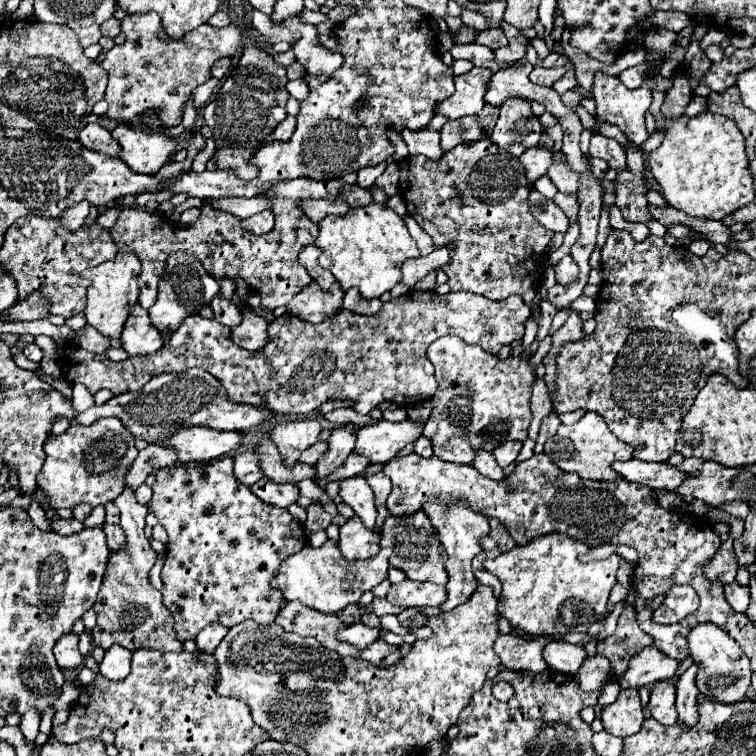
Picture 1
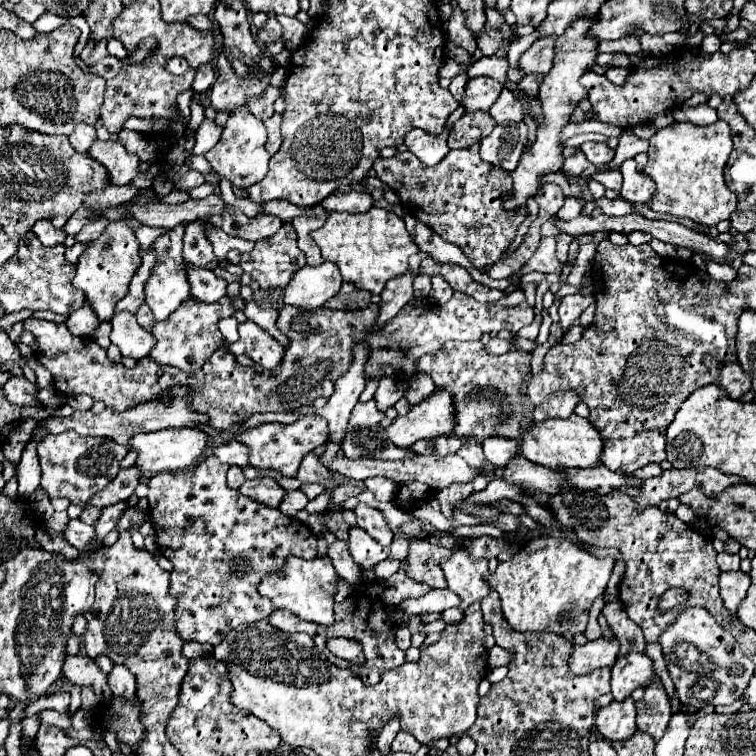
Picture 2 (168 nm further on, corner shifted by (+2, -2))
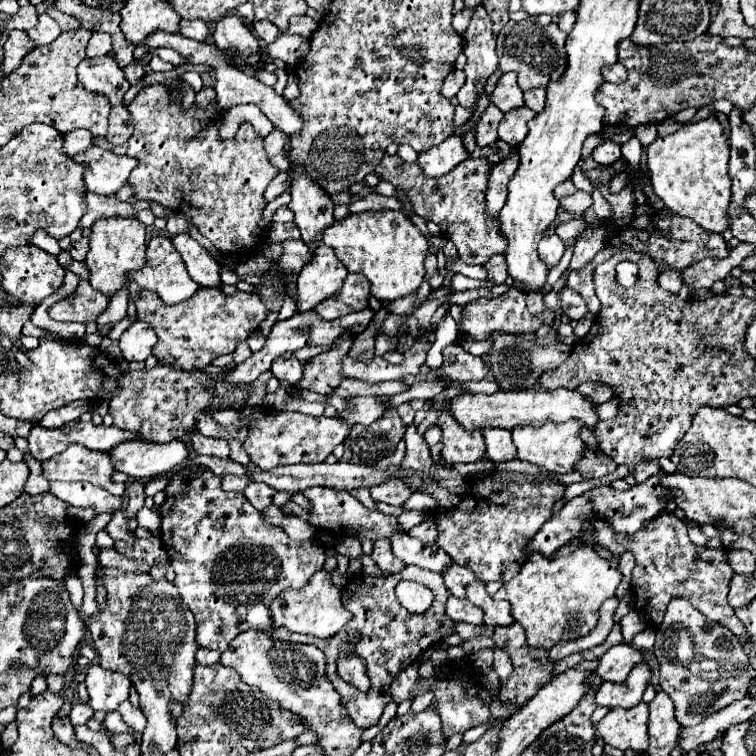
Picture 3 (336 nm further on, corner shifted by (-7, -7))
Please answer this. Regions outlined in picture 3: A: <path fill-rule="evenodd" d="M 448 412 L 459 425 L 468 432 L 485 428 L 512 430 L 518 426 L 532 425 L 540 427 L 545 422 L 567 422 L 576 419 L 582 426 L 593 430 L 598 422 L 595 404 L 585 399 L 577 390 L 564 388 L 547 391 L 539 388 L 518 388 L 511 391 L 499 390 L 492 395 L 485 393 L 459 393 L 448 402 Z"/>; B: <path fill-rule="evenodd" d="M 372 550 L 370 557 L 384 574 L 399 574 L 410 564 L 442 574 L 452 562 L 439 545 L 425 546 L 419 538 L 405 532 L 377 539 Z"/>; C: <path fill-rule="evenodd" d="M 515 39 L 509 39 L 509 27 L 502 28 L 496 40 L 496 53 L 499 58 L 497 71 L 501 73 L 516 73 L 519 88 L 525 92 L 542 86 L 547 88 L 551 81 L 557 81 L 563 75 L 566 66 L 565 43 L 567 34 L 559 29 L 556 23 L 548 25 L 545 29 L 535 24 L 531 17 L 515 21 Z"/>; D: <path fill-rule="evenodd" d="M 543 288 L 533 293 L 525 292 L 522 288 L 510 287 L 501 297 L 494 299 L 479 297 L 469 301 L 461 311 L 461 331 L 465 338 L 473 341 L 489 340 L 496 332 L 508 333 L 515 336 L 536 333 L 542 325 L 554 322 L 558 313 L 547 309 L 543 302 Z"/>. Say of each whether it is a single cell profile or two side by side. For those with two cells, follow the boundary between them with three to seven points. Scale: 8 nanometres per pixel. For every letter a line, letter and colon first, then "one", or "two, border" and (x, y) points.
A: one
B: two, border (388, 538), (387, 540), (390, 543), (392, 552), (406, 564)
C: one
D: one

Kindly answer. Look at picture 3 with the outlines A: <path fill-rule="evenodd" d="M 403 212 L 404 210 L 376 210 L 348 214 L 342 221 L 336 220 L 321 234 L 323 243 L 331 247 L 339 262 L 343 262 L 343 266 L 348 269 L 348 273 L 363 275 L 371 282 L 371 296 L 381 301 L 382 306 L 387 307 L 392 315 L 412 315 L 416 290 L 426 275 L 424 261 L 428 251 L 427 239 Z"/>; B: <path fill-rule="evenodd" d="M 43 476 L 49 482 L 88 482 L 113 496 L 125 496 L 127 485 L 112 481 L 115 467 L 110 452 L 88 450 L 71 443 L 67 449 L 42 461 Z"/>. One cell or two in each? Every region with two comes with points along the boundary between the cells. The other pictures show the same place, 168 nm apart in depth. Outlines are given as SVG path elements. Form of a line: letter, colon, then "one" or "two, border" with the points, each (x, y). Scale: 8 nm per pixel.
A: two, border (415, 291), (398, 298), (382, 302)
B: one

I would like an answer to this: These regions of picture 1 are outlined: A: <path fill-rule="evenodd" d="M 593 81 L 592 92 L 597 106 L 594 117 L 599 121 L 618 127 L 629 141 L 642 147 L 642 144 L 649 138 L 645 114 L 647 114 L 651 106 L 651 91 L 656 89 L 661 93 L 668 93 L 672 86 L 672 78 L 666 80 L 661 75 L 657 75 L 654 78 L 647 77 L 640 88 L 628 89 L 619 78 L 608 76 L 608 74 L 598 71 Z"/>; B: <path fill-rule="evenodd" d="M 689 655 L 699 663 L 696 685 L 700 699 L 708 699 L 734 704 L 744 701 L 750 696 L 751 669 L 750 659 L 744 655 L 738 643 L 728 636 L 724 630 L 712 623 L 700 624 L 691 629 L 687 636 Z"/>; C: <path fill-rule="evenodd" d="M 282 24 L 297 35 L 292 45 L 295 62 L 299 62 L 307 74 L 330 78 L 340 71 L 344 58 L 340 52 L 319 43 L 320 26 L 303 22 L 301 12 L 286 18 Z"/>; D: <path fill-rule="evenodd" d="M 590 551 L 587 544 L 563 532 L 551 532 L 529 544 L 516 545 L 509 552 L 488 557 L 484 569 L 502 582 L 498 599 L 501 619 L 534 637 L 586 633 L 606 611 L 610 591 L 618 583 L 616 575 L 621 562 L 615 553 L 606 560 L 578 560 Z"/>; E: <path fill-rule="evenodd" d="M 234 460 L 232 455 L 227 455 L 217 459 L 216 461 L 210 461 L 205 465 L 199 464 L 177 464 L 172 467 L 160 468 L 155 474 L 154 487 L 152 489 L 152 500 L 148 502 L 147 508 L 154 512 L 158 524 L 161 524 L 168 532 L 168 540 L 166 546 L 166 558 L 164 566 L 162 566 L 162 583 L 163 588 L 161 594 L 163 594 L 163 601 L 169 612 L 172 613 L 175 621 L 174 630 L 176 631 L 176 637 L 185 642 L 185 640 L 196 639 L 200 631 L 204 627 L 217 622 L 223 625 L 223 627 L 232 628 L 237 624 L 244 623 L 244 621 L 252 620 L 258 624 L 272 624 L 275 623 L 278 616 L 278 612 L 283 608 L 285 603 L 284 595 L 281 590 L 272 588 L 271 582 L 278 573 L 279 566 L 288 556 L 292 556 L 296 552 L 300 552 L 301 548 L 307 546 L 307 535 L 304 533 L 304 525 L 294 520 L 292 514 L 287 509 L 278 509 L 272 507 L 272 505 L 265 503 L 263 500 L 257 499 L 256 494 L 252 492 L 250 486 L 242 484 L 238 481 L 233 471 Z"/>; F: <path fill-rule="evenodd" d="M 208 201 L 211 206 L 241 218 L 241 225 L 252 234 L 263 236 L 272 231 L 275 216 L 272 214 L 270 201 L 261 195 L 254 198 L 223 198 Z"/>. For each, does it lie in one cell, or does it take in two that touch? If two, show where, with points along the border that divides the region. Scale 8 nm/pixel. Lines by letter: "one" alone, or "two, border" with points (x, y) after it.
A: one
B: one
C: one
D: one
E: one
F: two, border (270, 209), (264, 209), (242, 219)

